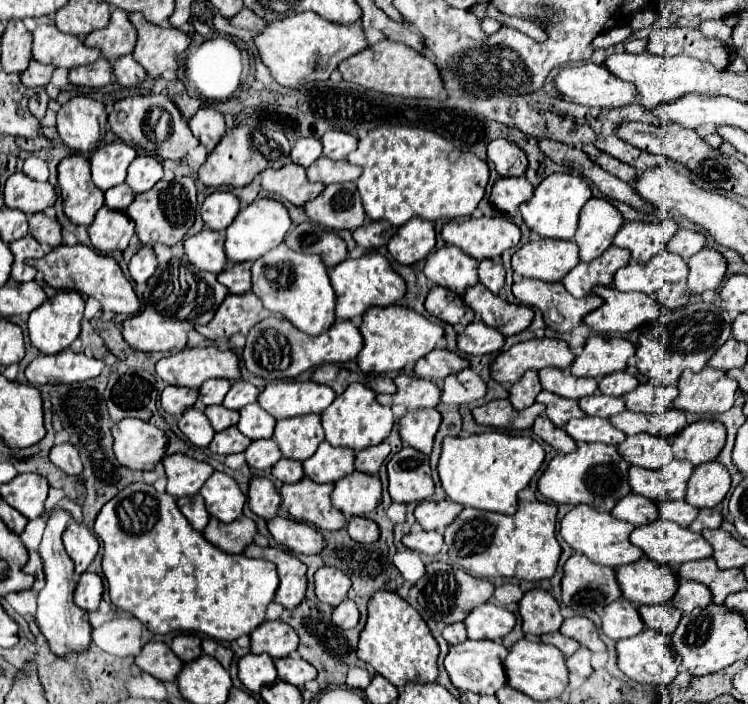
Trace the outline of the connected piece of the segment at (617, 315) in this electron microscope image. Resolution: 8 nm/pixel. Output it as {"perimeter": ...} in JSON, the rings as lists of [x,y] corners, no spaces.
{"perimeter":[[[595,286],[593,294],[605,300],[603,306],[583,318],[583,322],[595,332],[631,332],[643,322],[653,322],[659,318],[659,306],[649,294],[619,292],[613,286]]]}

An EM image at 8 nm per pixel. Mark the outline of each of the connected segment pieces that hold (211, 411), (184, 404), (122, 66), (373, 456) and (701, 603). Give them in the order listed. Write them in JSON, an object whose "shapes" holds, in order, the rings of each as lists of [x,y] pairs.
{"shapes":[[[[207,406],[205,414],[211,420],[215,432],[225,430],[225,428],[237,424],[237,420],[239,420],[239,414],[235,410],[227,410],[225,406]]],[[[167,386],[161,392],[161,406],[165,412],[179,416],[183,414],[189,406],[197,402],[197,390],[195,388],[181,388],[181,386]]],[[[127,54],[125,58],[119,58],[113,64],[113,74],[117,76],[117,82],[121,86],[135,86],[147,78],[145,70],[141,70],[141,64],[135,62],[135,58],[131,54]]],[[[381,442],[377,446],[369,446],[355,456],[355,470],[365,472],[365,474],[377,474],[379,466],[385,462],[389,456],[389,444]]],[[[681,582],[671,604],[681,612],[691,612],[693,608],[705,608],[713,602],[709,588],[701,582]]]]}

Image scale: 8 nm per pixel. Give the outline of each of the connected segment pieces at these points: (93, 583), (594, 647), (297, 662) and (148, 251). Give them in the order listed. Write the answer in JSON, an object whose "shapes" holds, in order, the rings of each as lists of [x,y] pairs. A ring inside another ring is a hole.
{"shapes":[[[[85,572],[81,574],[77,588],[75,588],[75,604],[85,610],[85,612],[93,612],[99,608],[103,596],[103,582],[97,574],[93,572]]],[[[573,616],[573,618],[567,618],[561,626],[561,634],[569,636],[569,638],[575,638],[581,646],[589,648],[591,652],[603,652],[605,650],[605,644],[601,642],[599,638],[599,632],[595,628],[595,624],[585,618],[585,616]]],[[[287,656],[287,658],[281,658],[281,660],[275,660],[275,668],[277,668],[279,680],[289,682],[297,688],[303,688],[305,682],[317,678],[317,670],[303,658]]],[[[143,246],[143,248],[131,258],[131,262],[129,262],[129,274],[131,274],[131,278],[133,278],[137,284],[147,282],[147,280],[153,276],[155,268],[157,268],[157,258],[155,258],[151,246]]]]}

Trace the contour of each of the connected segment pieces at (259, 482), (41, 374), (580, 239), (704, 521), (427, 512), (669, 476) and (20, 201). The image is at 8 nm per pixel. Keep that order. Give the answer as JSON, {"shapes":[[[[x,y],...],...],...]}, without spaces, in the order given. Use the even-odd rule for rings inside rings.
{"shapes":[[[[263,476],[251,478],[247,496],[249,496],[249,508],[265,520],[273,518],[281,506],[279,492],[275,490],[273,482],[269,478],[263,478]]],[[[65,348],[53,356],[37,356],[27,368],[25,376],[29,384],[73,384],[95,378],[105,368],[103,360],[89,358],[83,352],[73,352]]],[[[591,198],[581,208],[581,220],[575,232],[579,258],[583,262],[599,258],[613,244],[613,238],[621,228],[621,224],[623,216],[609,200]]],[[[703,508],[703,510],[699,510],[699,516],[689,526],[689,530],[701,532],[703,528],[719,528],[721,522],[723,522],[723,516],[721,516],[721,512],[717,508]]],[[[423,500],[415,508],[415,518],[423,526],[423,530],[443,530],[457,518],[461,510],[463,506],[451,500]]],[[[673,460],[671,464],[659,470],[631,466],[629,486],[631,486],[631,492],[641,494],[653,502],[683,500],[691,472],[693,472],[693,464],[685,460]]],[[[23,172],[9,176],[5,182],[5,204],[7,208],[17,208],[25,214],[43,212],[55,204],[55,190],[49,182],[31,180]]]]}

